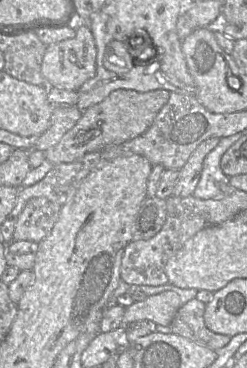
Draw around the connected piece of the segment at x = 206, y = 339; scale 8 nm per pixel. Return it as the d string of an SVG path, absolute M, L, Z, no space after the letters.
M197 297L182 305L170 325L171 333L217 351L225 347L231 337L212 332L206 327L205 309L206 304L199 301Z

